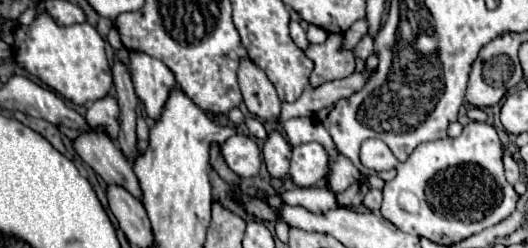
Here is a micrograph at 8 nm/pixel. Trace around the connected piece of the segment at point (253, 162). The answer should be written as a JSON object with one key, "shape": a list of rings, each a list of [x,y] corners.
{"shape":[[[236,134],[228,138],[222,144],[222,154],[228,162],[228,166],[242,178],[252,178],[258,176],[262,158],[260,158],[260,148],[250,136]]]}

